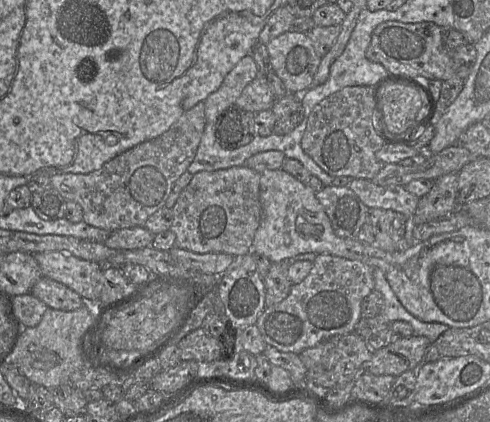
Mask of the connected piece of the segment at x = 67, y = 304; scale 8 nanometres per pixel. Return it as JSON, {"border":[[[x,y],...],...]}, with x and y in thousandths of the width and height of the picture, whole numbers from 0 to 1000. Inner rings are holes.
{"border":[[[84,656],[61,694],[88,713],[100,730],[151,737],[178,720],[151,687],[98,656]]]}

